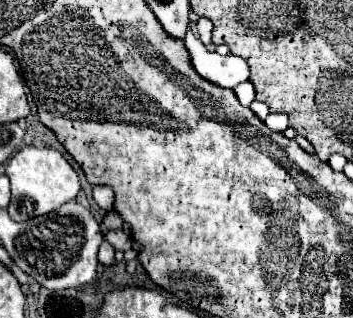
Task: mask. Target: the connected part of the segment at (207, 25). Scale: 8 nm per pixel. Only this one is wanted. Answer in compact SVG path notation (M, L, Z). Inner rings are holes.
M201 16L197 20L197 32L199 32L199 38L203 44L209 44L211 42L211 32L213 32L213 22L205 16Z

